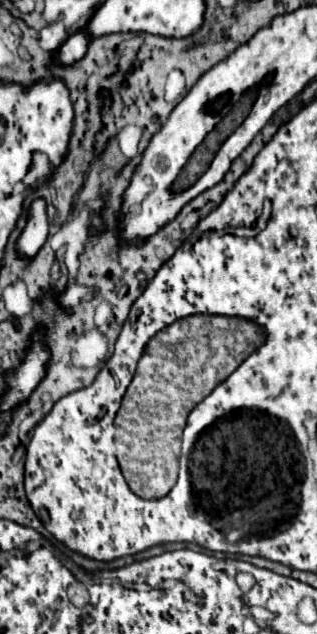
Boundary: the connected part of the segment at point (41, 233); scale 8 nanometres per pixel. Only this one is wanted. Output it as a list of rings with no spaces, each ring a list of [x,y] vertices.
[[[35,200],[31,206],[31,216],[27,228],[23,230],[21,238],[17,240],[17,250],[23,258],[33,258],[39,248],[47,240],[47,216],[45,216],[45,202]]]

